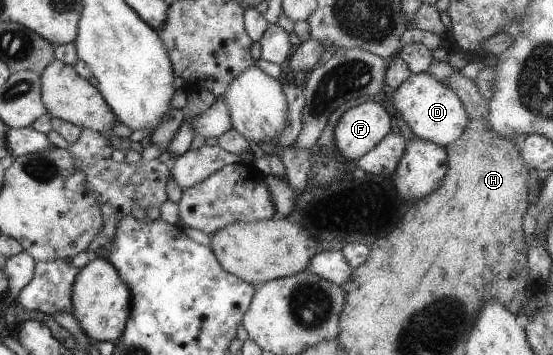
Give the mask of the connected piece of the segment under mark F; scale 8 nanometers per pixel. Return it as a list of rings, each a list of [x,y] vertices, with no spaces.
[[[367,101],[341,115],[335,127],[336,148],[350,163],[354,163],[395,130],[395,119],[385,107]]]

